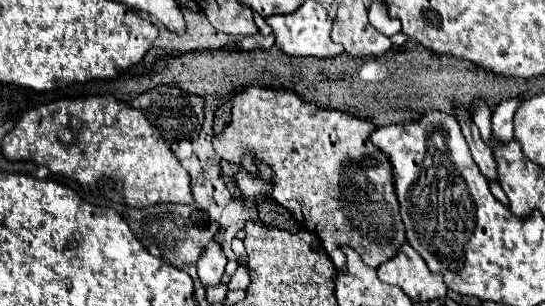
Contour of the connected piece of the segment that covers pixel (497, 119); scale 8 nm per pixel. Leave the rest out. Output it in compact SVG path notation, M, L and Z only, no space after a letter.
M504 100L494 108L492 114L492 140L510 142L514 138L514 114L522 106L522 100Z

